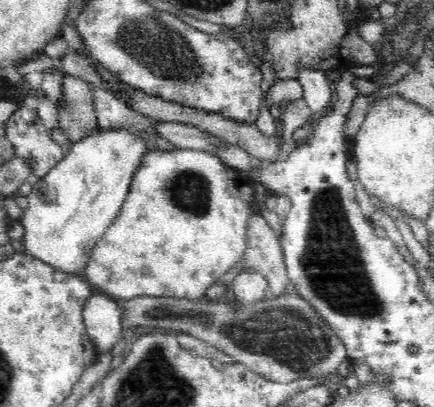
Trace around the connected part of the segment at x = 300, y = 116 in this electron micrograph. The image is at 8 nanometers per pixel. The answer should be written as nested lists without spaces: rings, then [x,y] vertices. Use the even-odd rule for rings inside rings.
[[[303,97],[289,101],[288,105],[282,109],[282,117],[280,117],[279,123],[282,123],[282,143],[284,143],[284,149],[280,151],[278,162],[286,161],[288,155],[297,147],[295,143],[294,145],[290,143],[292,132],[302,127],[312,114],[313,111]]]

